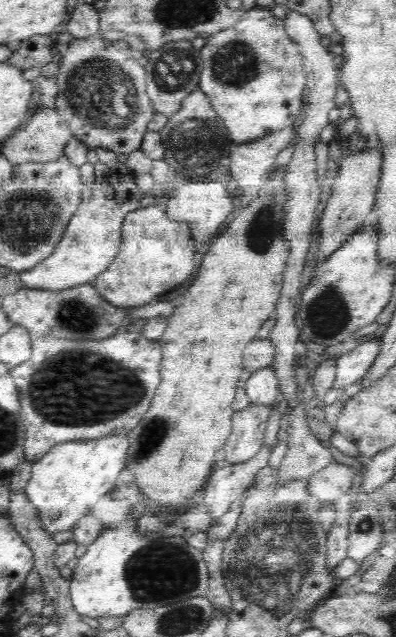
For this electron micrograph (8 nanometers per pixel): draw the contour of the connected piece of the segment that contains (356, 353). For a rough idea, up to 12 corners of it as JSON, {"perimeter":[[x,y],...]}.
{"perimeter":[[359,342],[336,360],[336,377],[326,393],[343,393],[366,376],[380,350]]}

